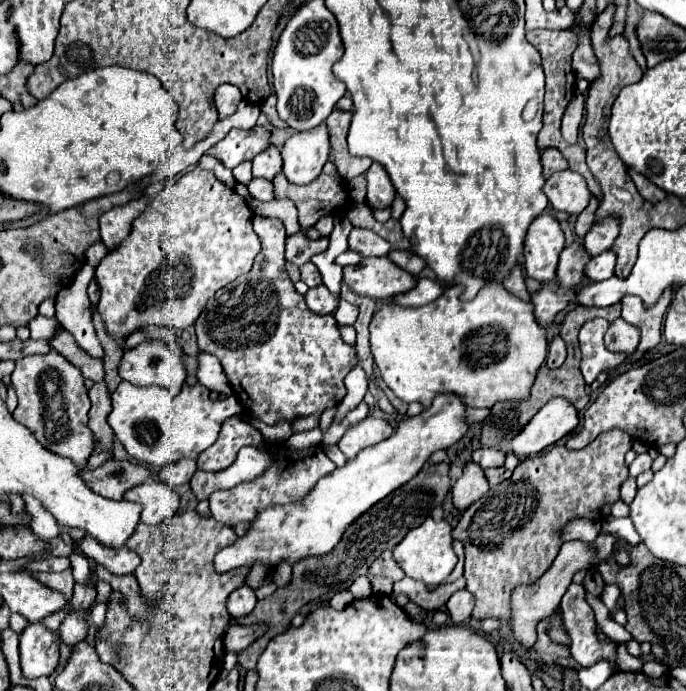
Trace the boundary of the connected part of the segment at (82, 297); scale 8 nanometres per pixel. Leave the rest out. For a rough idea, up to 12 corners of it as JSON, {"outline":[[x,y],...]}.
{"outline":[[86,264],[58,292],[56,318],[94,358],[104,348],[94,330]]}

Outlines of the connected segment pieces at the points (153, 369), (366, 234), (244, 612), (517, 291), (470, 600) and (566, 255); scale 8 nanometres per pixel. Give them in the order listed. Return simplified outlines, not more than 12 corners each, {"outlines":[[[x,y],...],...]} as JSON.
{"outlines":[[[162,338],[126,350],[118,364],[134,386],[178,394],[184,350]],[[352,228],[348,248],[386,256],[390,244],[366,228]],[[240,586],[228,596],[228,612],[234,618],[248,616],[258,598],[256,590]],[[520,266],[514,268],[512,276],[504,280],[514,296],[530,302],[526,290],[524,272]],[[458,590],[446,602],[452,622],[472,616],[474,596]],[[582,242],[560,254],[556,280],[560,288],[574,290],[584,280],[590,254]]]}

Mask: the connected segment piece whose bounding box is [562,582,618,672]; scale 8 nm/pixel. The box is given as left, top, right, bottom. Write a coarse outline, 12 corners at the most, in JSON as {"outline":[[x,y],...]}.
{"outline":[[582,584],[562,598],[574,660],[588,668],[608,660],[618,672],[618,642],[600,638]]}

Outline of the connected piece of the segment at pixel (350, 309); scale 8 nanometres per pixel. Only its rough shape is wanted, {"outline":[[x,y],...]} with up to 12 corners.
{"outline":[[341,300],[334,313],[340,325],[352,326],[358,307]]}

